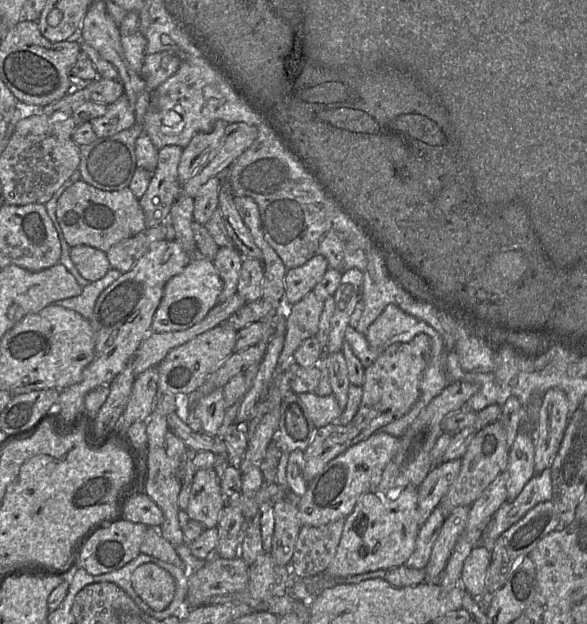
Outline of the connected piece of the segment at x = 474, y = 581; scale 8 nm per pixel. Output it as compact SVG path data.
M481 544L476 545L466 558L461 573L461 586L474 599L484 594L490 552Z

